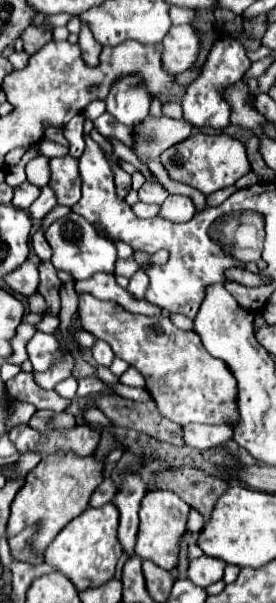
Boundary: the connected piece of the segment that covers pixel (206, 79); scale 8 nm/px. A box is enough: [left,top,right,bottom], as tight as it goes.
[182,36,252,130]

